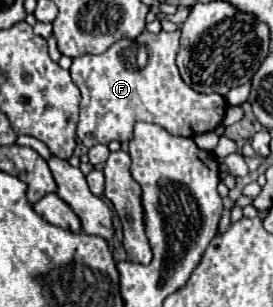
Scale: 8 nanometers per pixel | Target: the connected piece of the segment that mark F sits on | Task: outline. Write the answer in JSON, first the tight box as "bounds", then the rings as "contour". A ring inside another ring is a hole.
{"bounds":[69,31,225,147],"contour":[[[143,31],[137,39],[121,39],[113,43],[105,53],[101,55],[83,55],[73,59],[73,65],[69,67],[73,83],[81,91],[81,113],[77,123],[77,137],[85,147],[93,145],[109,145],[111,141],[131,141],[133,127],[137,121],[147,121],[163,127],[175,137],[195,137],[199,133],[213,131],[217,125],[221,125],[225,117],[225,99],[217,93],[203,95],[193,91],[179,75],[175,57],[179,53],[179,31],[167,33],[161,31],[157,35]]]}

